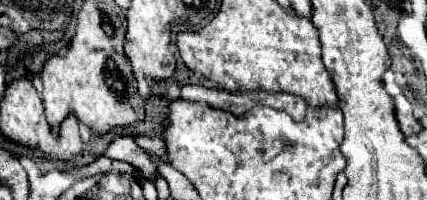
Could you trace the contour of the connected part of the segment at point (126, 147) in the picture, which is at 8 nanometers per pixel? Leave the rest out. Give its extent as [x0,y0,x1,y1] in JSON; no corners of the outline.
[103,134,159,180]

